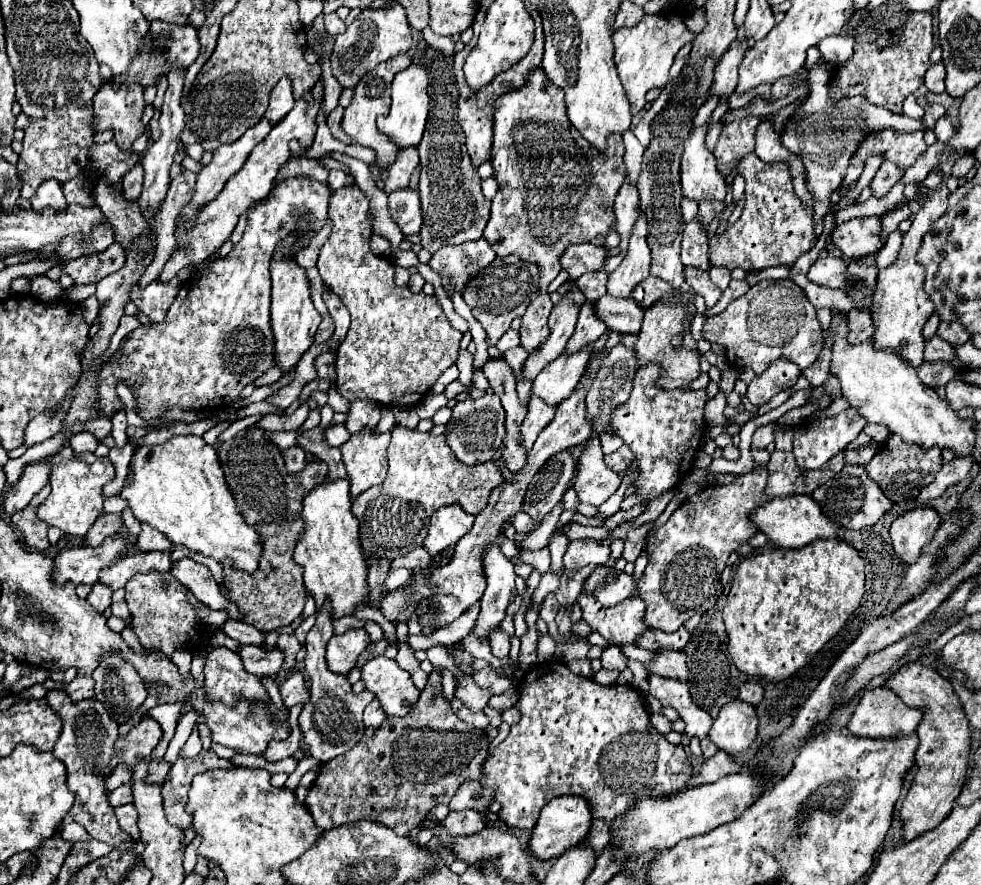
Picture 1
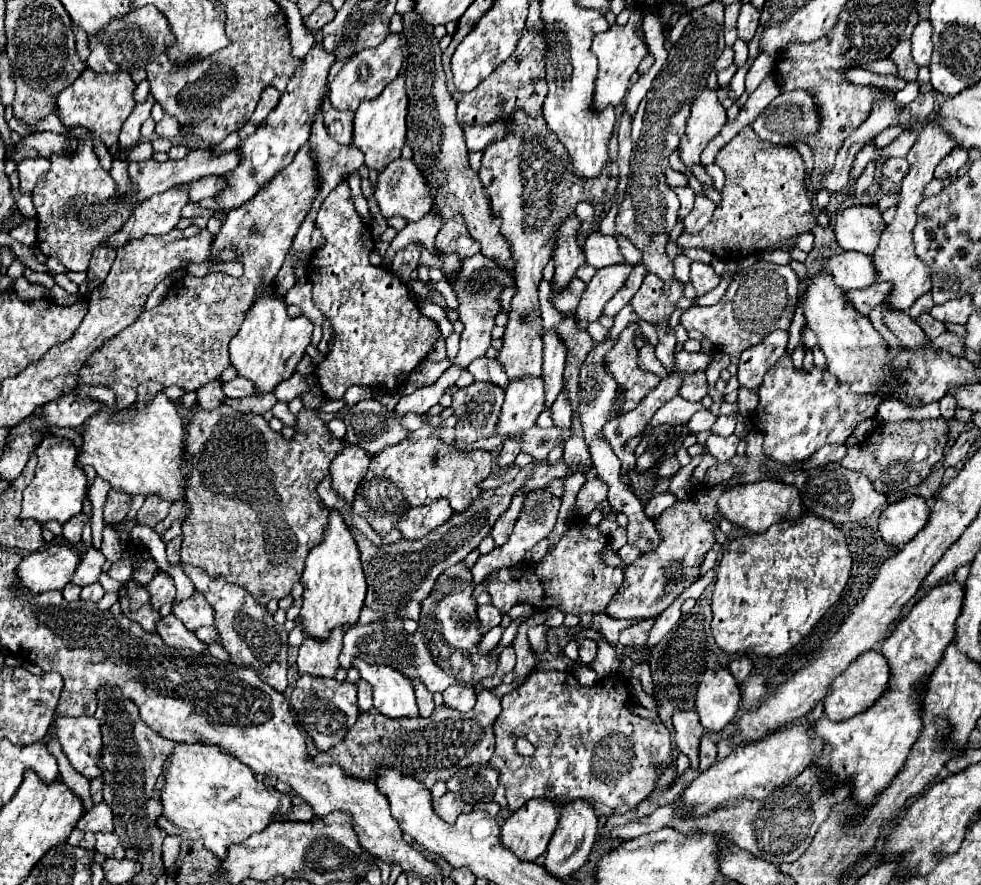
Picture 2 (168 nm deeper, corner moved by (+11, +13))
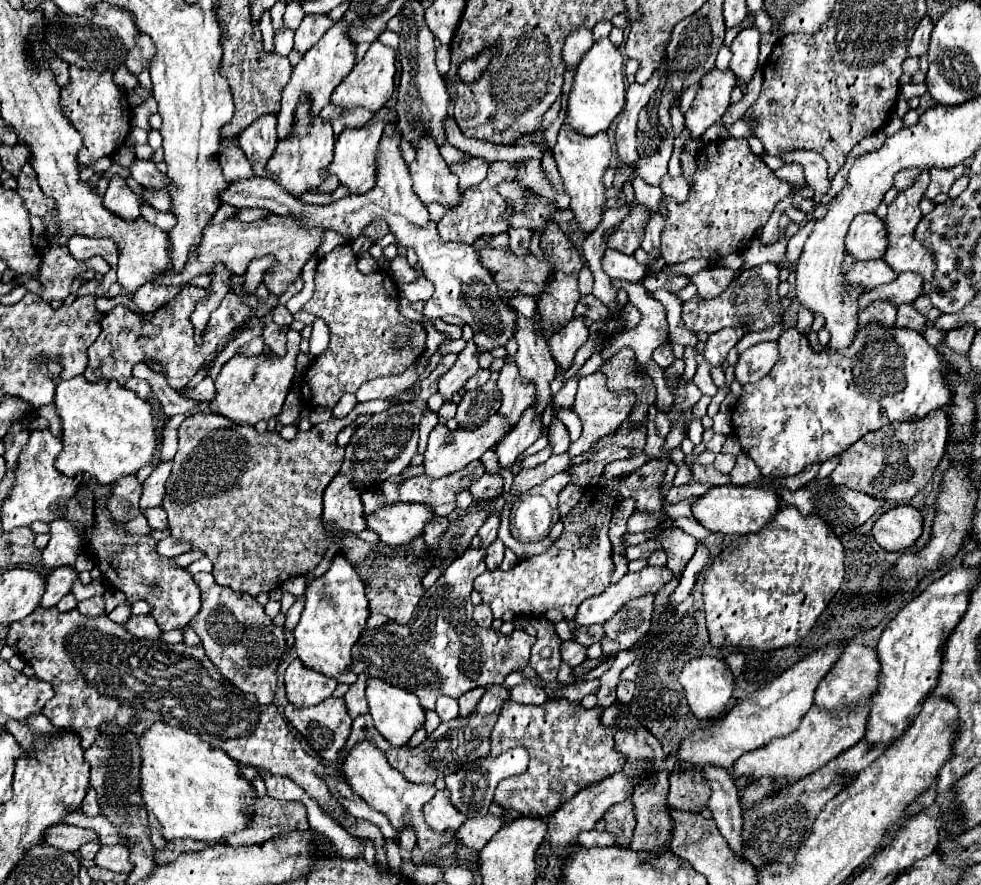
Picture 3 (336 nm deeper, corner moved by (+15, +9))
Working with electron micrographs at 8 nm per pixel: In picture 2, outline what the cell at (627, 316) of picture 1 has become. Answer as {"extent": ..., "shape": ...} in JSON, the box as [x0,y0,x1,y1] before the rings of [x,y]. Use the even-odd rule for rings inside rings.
{"extent":[548,276,586,312],"shape":[[[572,276],[572,280],[568,282],[568,286],[562,292],[554,292],[554,288],[552,288],[548,300],[552,302],[552,306],[556,310],[560,310],[560,312],[572,312],[572,310],[578,308],[578,302],[580,302],[580,296],[582,296],[584,288],[586,288],[586,284],[580,278]]]}

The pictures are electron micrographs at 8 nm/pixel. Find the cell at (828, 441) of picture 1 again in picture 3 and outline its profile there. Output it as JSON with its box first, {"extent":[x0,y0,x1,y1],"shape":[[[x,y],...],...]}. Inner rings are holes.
{"extent":[732,324,952,478],"shape":[[[870,324],[868,328],[860,328],[860,332],[856,334],[856,340],[852,342],[852,346],[840,350],[840,352],[834,352],[834,350],[824,350],[822,354],[816,354],[810,346],[808,346],[808,340],[806,340],[806,334],[794,330],[794,328],[788,328],[782,332],[782,336],[778,338],[778,350],[780,350],[780,360],[776,362],[776,366],[770,370],[770,374],[766,374],[762,380],[758,380],[756,384],[748,384],[744,386],[744,396],[742,396],[742,402],[740,406],[736,406],[734,414],[732,414],[732,424],[734,424],[734,434],[736,438],[740,440],[742,444],[742,450],[756,462],[756,466],[760,468],[762,476],[772,476],[772,478],[784,478],[784,476],[792,476],[792,474],[798,474],[800,470],[804,470],[806,466],[810,466],[812,462],[824,462],[828,458],[832,458],[834,454],[840,454],[844,452],[846,448],[850,448],[858,438],[862,438],[866,432],[872,432],[872,430],[878,430],[886,424],[892,424],[892,422],[902,422],[902,420],[914,420],[914,418],[920,418],[924,416],[926,412],[930,410],[936,410],[936,408],[944,408],[952,402],[952,392],[948,388],[948,382],[946,382],[946,374],[942,370],[942,364],[946,362],[946,356],[942,352],[938,352],[934,346],[930,346],[926,342],[926,338],[916,332],[916,330],[908,330],[908,328],[880,328],[876,324]],[[738,410],[740,410],[740,418],[744,422],[744,428],[738,428]]]}

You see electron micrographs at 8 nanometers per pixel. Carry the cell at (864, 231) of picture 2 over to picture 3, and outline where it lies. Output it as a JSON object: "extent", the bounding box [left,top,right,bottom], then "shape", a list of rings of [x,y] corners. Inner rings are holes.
{"extent":[846,212,886,260],"shape":[[[874,212],[860,214],[852,220],[846,234],[846,254],[854,260],[876,260],[884,256],[886,246],[884,222]]]}

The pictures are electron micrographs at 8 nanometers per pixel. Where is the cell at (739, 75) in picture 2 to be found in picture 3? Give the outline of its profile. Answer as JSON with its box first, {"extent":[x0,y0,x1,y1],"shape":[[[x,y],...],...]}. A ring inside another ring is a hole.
{"extent":[754,9,774,35],"shape":[[[762,9],[761,12],[754,17],[755,27],[761,35],[771,33],[774,26],[774,21],[768,16],[767,12]]]}

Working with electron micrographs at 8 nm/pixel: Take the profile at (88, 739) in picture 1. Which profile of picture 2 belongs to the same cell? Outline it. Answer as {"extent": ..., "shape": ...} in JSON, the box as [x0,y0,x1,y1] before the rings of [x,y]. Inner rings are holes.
{"extent":[96,834,124,860],"shape":[[[96,834],[96,852],[100,852],[106,858],[116,858],[122,860],[124,858],[124,848],[118,842],[118,836],[112,834]]]}

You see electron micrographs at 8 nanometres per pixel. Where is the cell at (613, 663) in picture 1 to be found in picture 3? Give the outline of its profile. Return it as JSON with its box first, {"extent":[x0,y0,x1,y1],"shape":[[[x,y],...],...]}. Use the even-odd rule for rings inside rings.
{"extent":[560,640,586,668],"shape":[[[568,640],[560,644],[560,654],[562,654],[562,660],[574,668],[586,660],[586,646],[578,644],[576,640]]]}

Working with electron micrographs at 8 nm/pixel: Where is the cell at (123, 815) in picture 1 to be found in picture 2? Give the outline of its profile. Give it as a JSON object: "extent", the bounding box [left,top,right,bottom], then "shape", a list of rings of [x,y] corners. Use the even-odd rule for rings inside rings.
{"extent":[78,802,114,832],"shape":[[[100,802],[92,808],[92,812],[86,812],[80,822],[78,828],[82,832],[112,832],[114,830],[114,822],[112,822],[112,810],[108,808],[108,804]]]}

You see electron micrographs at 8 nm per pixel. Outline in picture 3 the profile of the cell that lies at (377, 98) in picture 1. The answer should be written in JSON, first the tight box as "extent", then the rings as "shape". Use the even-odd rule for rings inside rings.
{"extent":[332,42,396,112],"shape":[[[374,42],[364,54],[364,58],[356,62],[356,68],[352,68],[352,72],[336,86],[336,90],[332,92],[332,104],[344,110],[352,108],[366,108],[370,112],[380,110],[394,92],[394,74],[396,74],[394,62],[396,62],[394,50],[390,46]]]}

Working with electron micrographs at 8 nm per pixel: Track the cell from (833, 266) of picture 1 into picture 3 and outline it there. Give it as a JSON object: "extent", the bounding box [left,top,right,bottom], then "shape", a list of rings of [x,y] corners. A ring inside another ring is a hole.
{"extent":[844,260,896,290],"shape":[[[866,260],[850,264],[850,270],[844,274],[844,282],[850,288],[872,290],[876,286],[888,284],[896,278],[896,272],[884,260]]]}

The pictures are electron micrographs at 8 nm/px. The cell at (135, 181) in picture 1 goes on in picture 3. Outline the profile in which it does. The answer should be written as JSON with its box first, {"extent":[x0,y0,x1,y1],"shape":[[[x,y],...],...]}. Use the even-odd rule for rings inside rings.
{"extent":[104,176,140,220],"shape":[[[112,176],[108,182],[108,190],[104,194],[104,206],[126,218],[126,220],[134,220],[136,216],[140,216],[140,202],[138,196],[130,190],[130,186],[126,184],[126,180],[122,176]]]}

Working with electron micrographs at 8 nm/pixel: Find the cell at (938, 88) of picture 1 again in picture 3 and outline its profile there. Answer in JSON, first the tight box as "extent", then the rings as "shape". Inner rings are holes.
{"extent":[908,18,932,56],"shape":[[[924,18],[920,22],[920,26],[916,28],[914,36],[912,36],[912,42],[908,46],[908,56],[922,56],[922,54],[926,54],[930,32],[932,32],[932,22],[930,22],[930,18]]]}

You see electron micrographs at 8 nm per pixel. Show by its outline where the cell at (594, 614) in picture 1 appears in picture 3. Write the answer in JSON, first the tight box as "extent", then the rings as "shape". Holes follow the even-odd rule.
{"extent":[474,486,616,620],"shape":[[[598,486],[584,488],[582,500],[564,518],[562,536],[556,542],[552,542],[552,546],[544,554],[524,558],[508,572],[496,568],[480,574],[474,580],[474,590],[478,590],[482,602],[492,608],[494,618],[502,618],[504,612],[524,616],[544,616],[548,610],[556,608],[566,616],[566,620],[570,620],[576,616],[578,606],[584,600],[602,594],[604,588],[610,584],[614,572],[612,546],[608,540],[608,524],[614,502],[616,500],[604,494]],[[588,528],[592,528],[596,536],[590,546],[582,546],[580,534]]]}

